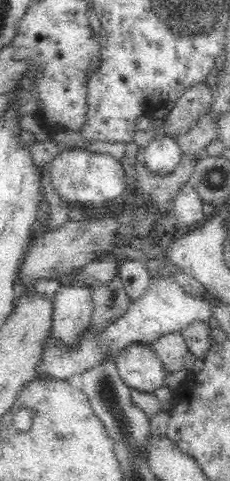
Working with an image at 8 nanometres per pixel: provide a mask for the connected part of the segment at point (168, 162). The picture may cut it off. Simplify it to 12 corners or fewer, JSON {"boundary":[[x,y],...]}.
{"boundary":[[173,136],[150,137],[141,160],[160,176],[183,155]]}

